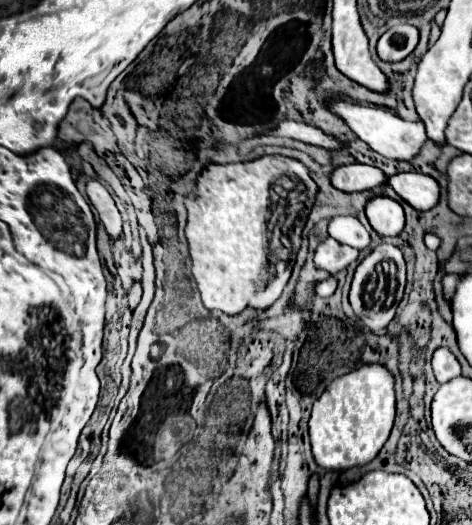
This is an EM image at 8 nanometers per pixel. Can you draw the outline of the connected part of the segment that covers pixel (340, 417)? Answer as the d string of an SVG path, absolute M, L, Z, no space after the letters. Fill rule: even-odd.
M368 364L360 370L330 382L326 392L314 402L310 416L310 444L314 460L326 470L348 470L364 466L376 458L386 444L396 416L394 378L380 364Z

